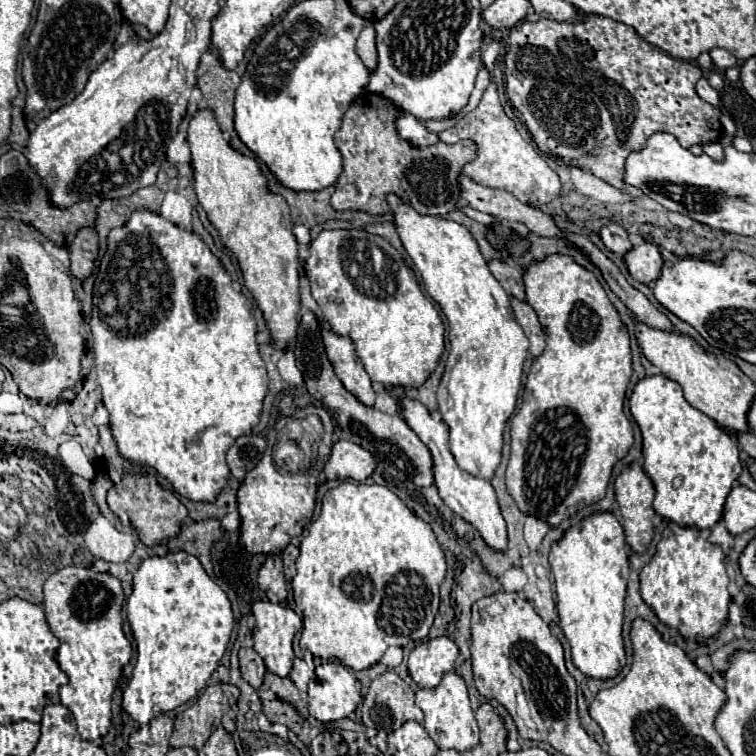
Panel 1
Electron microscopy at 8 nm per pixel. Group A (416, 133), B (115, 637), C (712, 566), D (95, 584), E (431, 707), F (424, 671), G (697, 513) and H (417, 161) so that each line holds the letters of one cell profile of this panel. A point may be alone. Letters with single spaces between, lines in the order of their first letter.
A
B D
C
E
F
G
H

